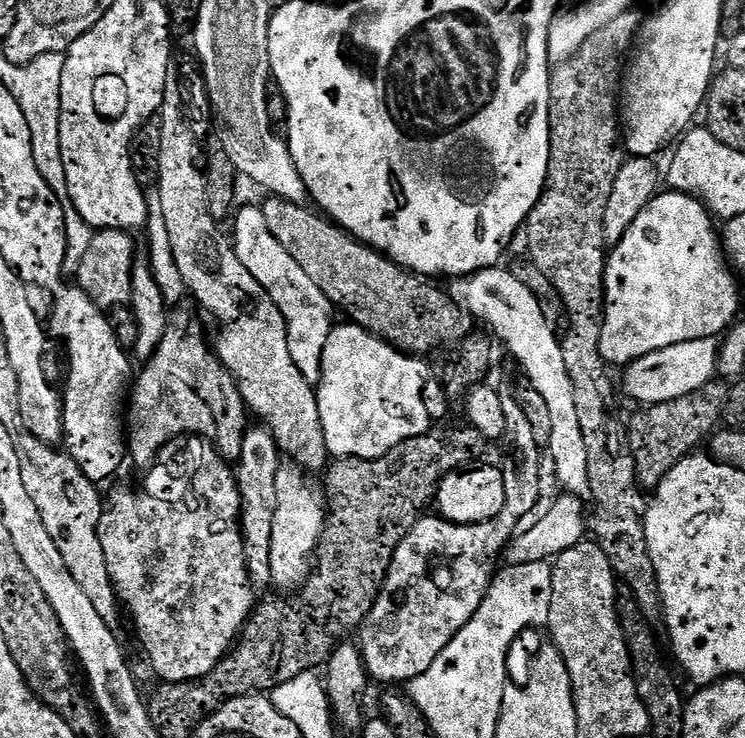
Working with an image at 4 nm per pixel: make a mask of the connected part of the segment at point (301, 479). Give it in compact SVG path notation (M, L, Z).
M292 462L281 463L277 472L277 506L270 539L270 574L277 589L296 590L312 575L316 548L324 533L326 508L308 485L305 469Z

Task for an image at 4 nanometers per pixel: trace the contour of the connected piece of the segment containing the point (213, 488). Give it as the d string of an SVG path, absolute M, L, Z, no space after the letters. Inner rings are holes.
M179 436L171 440L161 450L158 462L152 464L150 474L164 488L164 496L139 496L132 488L116 488L107 493L106 507L101 511L98 522L98 542L102 542L102 554L106 554L106 566L110 570L110 578L116 587L116 594L120 597L123 607L132 615L132 624L136 627L136 636L144 643L144 652L152 663L154 671L160 675L161 681L169 684L181 684L187 680L203 680L206 674L216 669L216 665L224 659L229 648L236 642L240 633L244 631L248 617L252 615L257 603L258 592L252 587L250 574L247 570L246 554L244 553L244 538L240 526L240 496L239 486L233 465L227 464L214 449L209 441L202 436Z

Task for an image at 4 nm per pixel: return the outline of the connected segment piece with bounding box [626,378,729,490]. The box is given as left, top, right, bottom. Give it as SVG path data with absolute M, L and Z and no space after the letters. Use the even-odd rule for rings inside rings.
M717 378L710 381L706 386L702 386L702 390L694 390L694 394L686 394L682 398L670 402L649 404L640 410L640 413L632 421L627 421L628 445L636 463L636 478L641 489L655 490L662 482L662 478L666 478L666 474L670 474L670 470L676 463L693 455L699 449L696 447L704 439L705 443L721 427L726 410L728 389L729 385L723 379Z

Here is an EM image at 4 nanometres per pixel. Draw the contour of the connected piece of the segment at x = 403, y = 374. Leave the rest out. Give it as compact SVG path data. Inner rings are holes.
M337 323L326 338L320 380L314 386L329 457L383 454L410 438L426 434L430 421L422 390L430 372L420 361L423 359L387 344L361 324L343 323Z

